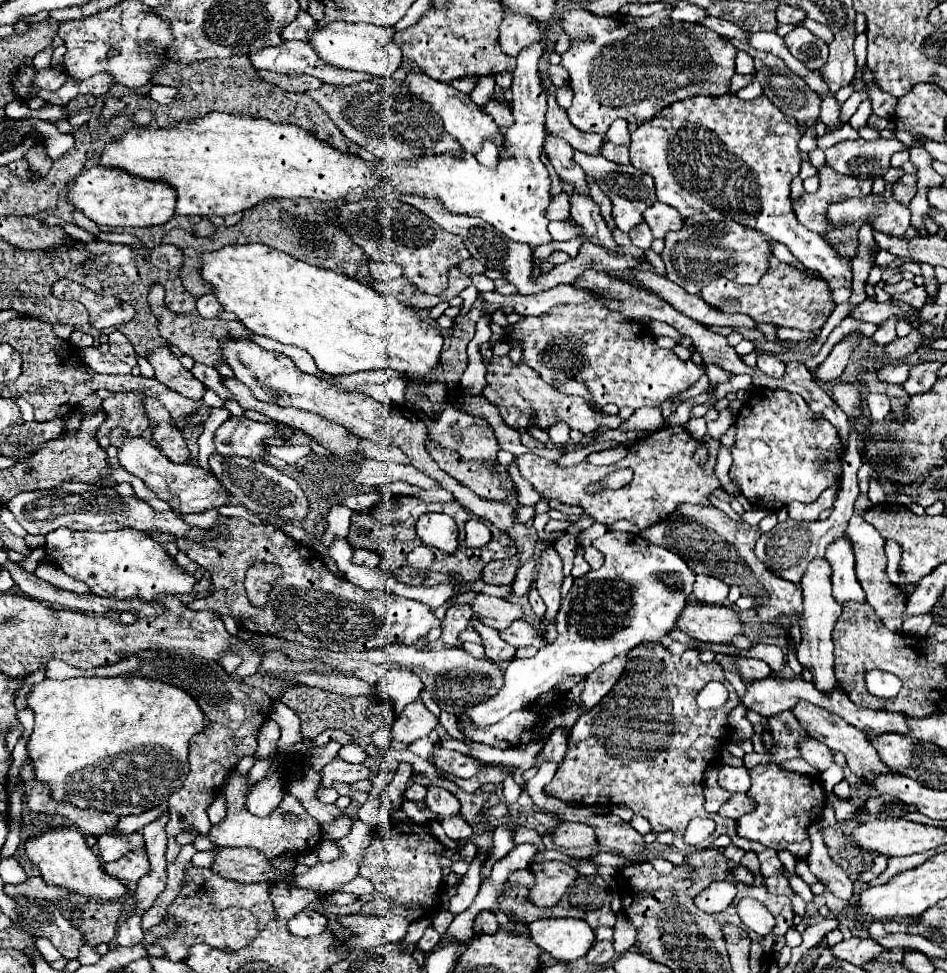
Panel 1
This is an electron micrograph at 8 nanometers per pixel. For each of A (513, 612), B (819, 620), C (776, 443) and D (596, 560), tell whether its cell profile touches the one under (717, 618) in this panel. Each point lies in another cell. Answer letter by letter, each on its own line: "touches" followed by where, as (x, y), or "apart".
A: apart
B: apart
C: apart
D: apart

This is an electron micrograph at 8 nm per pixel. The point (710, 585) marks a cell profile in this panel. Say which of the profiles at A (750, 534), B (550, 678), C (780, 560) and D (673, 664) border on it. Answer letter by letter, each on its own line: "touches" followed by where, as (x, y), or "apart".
A: touches (713, 576)
B: touches (692, 585)
C: apart
D: apart

